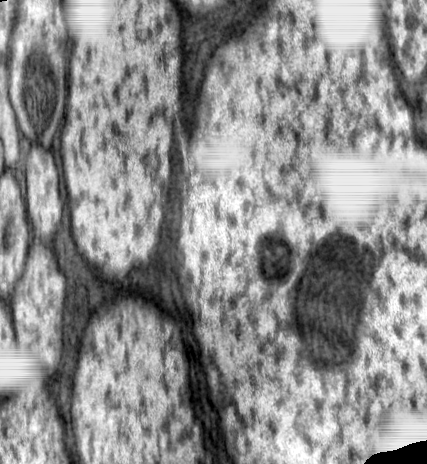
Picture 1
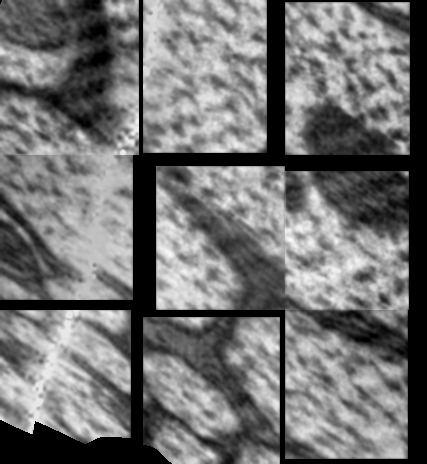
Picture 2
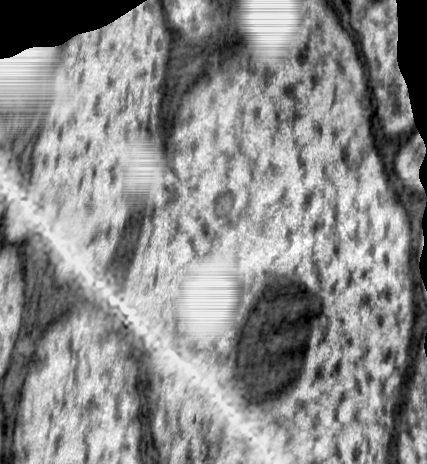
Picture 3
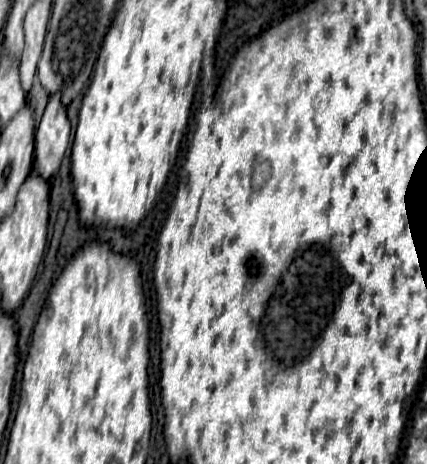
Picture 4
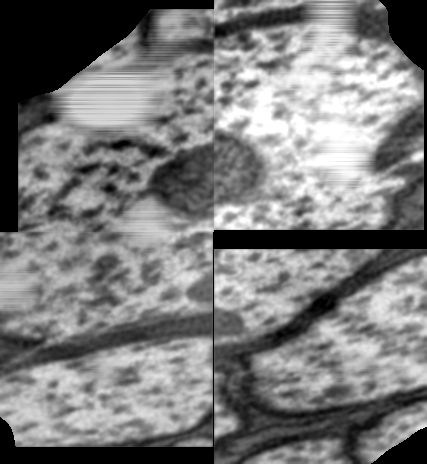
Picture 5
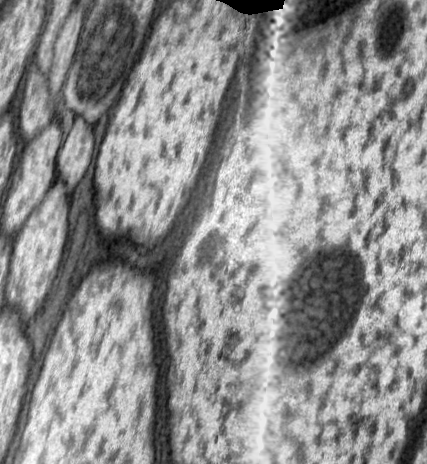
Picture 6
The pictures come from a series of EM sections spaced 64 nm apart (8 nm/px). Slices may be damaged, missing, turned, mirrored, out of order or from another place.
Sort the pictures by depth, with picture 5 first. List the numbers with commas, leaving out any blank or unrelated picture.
5, 6, 4, 3, 1, 2

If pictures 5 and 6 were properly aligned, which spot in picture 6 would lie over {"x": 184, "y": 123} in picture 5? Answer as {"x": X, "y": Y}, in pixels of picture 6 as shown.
{"x": 386, "y": 295}

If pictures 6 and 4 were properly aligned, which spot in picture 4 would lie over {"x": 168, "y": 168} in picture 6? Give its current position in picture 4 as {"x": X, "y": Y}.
{"x": 141, "y": 139}

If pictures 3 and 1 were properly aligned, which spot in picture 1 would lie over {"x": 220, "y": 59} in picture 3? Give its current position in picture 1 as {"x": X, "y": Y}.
{"x": 226, "y": 23}

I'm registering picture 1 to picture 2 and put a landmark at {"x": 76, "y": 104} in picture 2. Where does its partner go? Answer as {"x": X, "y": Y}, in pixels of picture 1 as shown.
{"x": 199, "y": 45}

